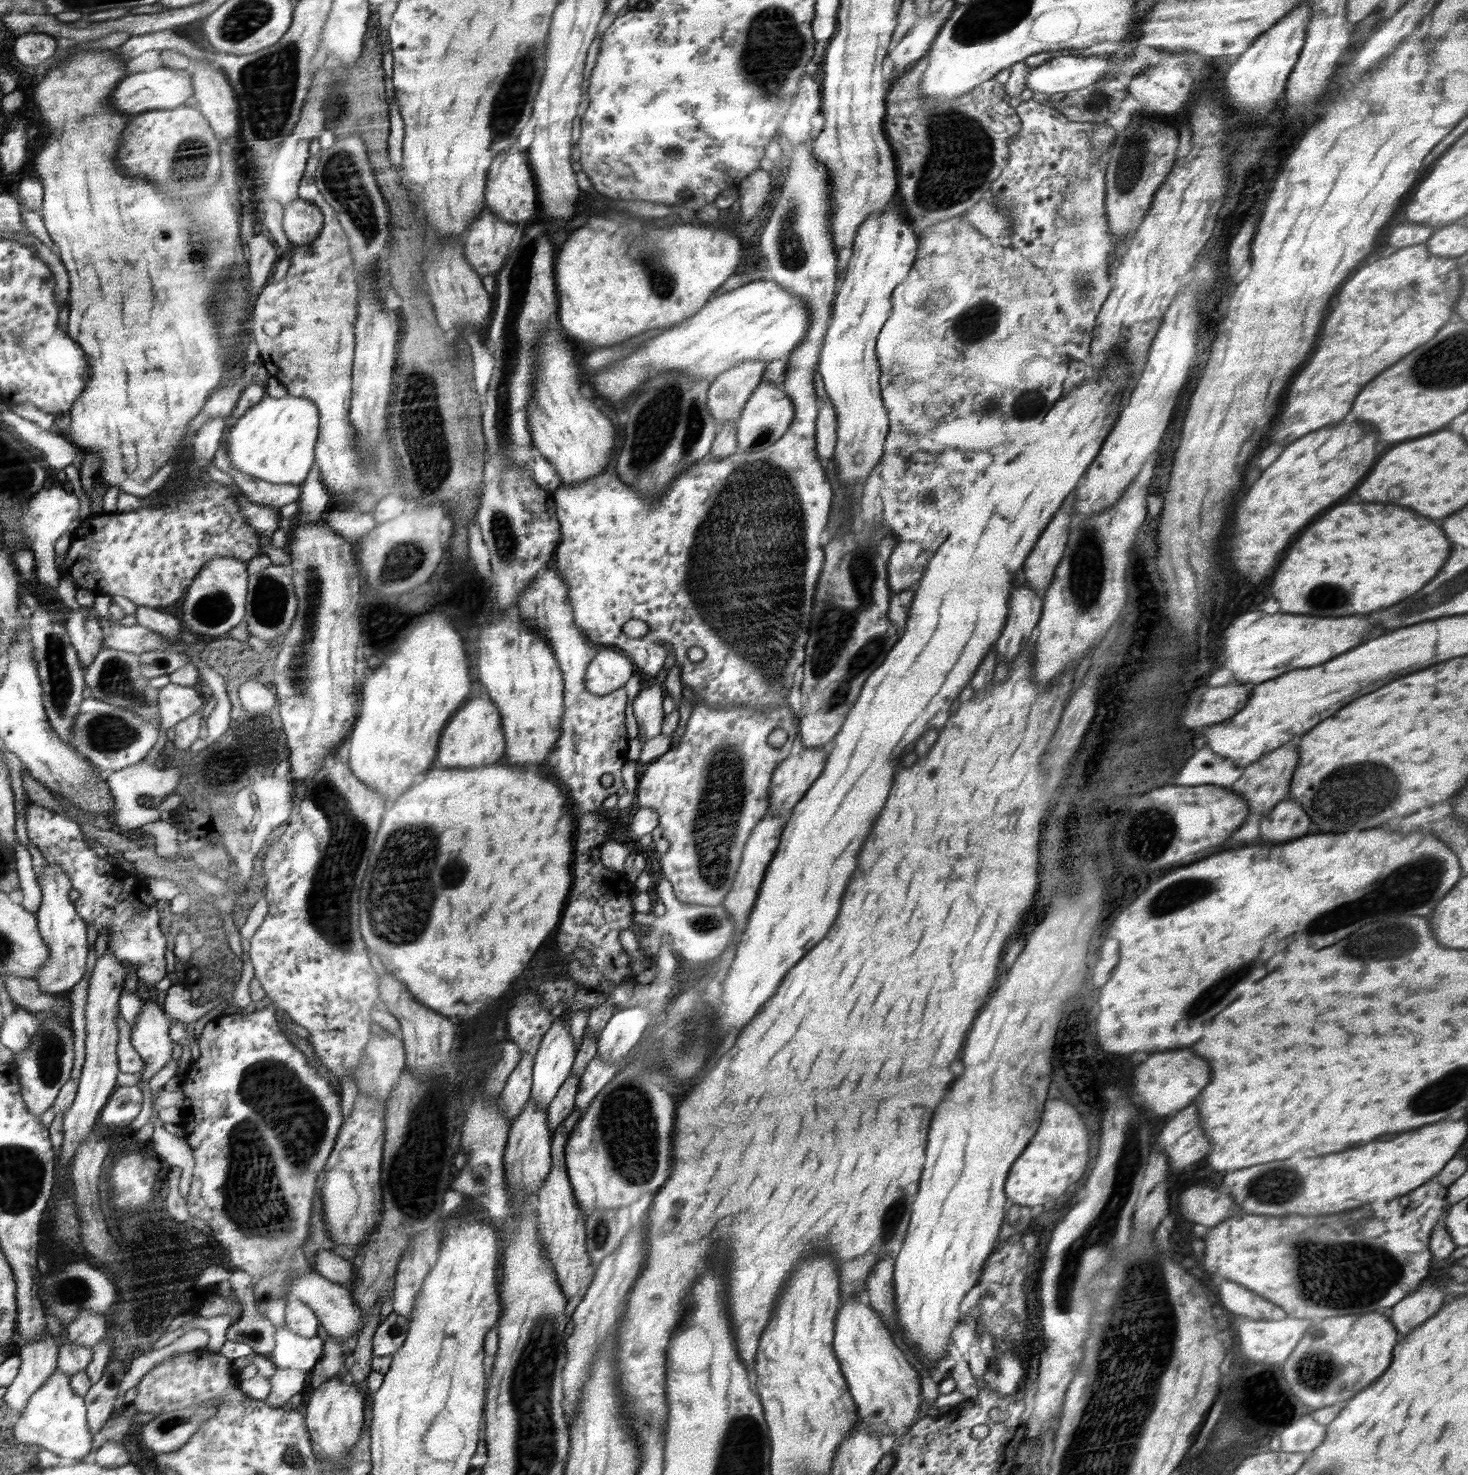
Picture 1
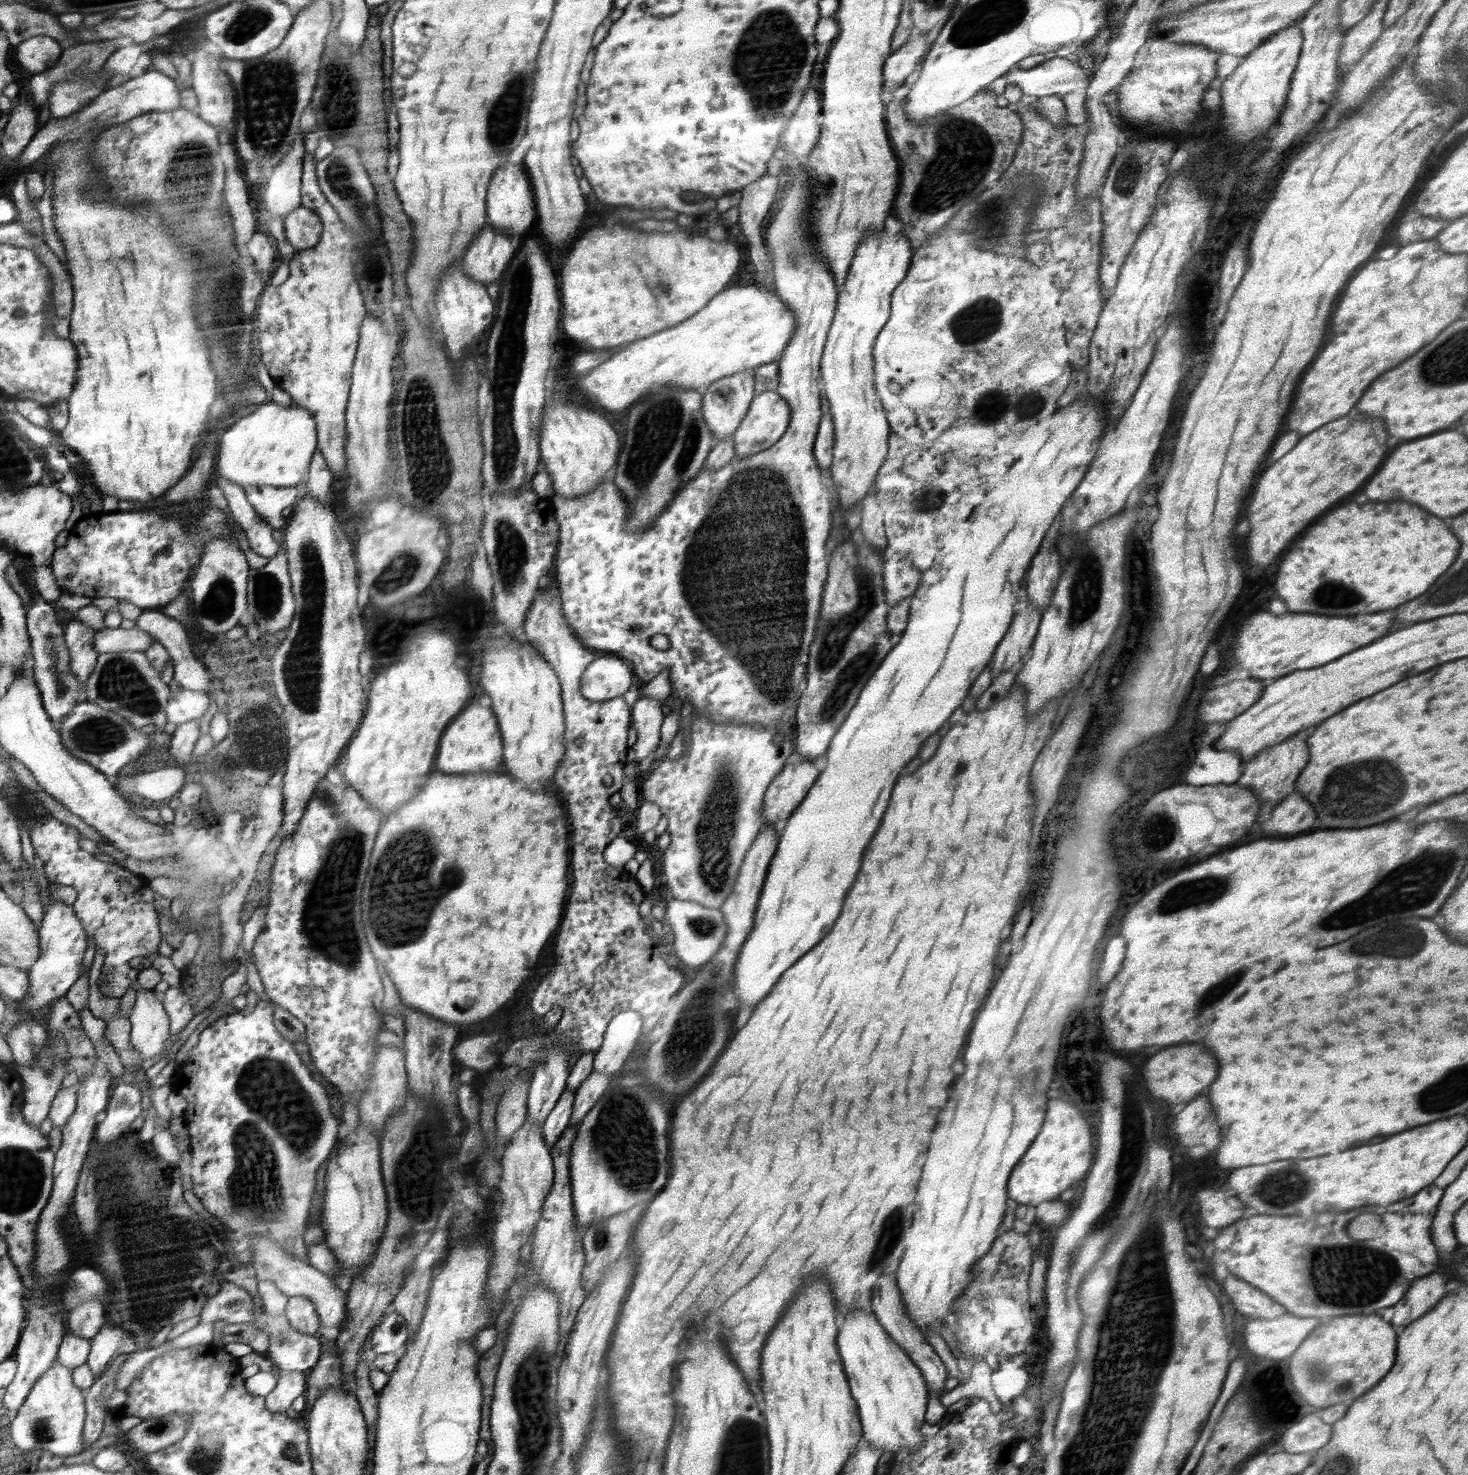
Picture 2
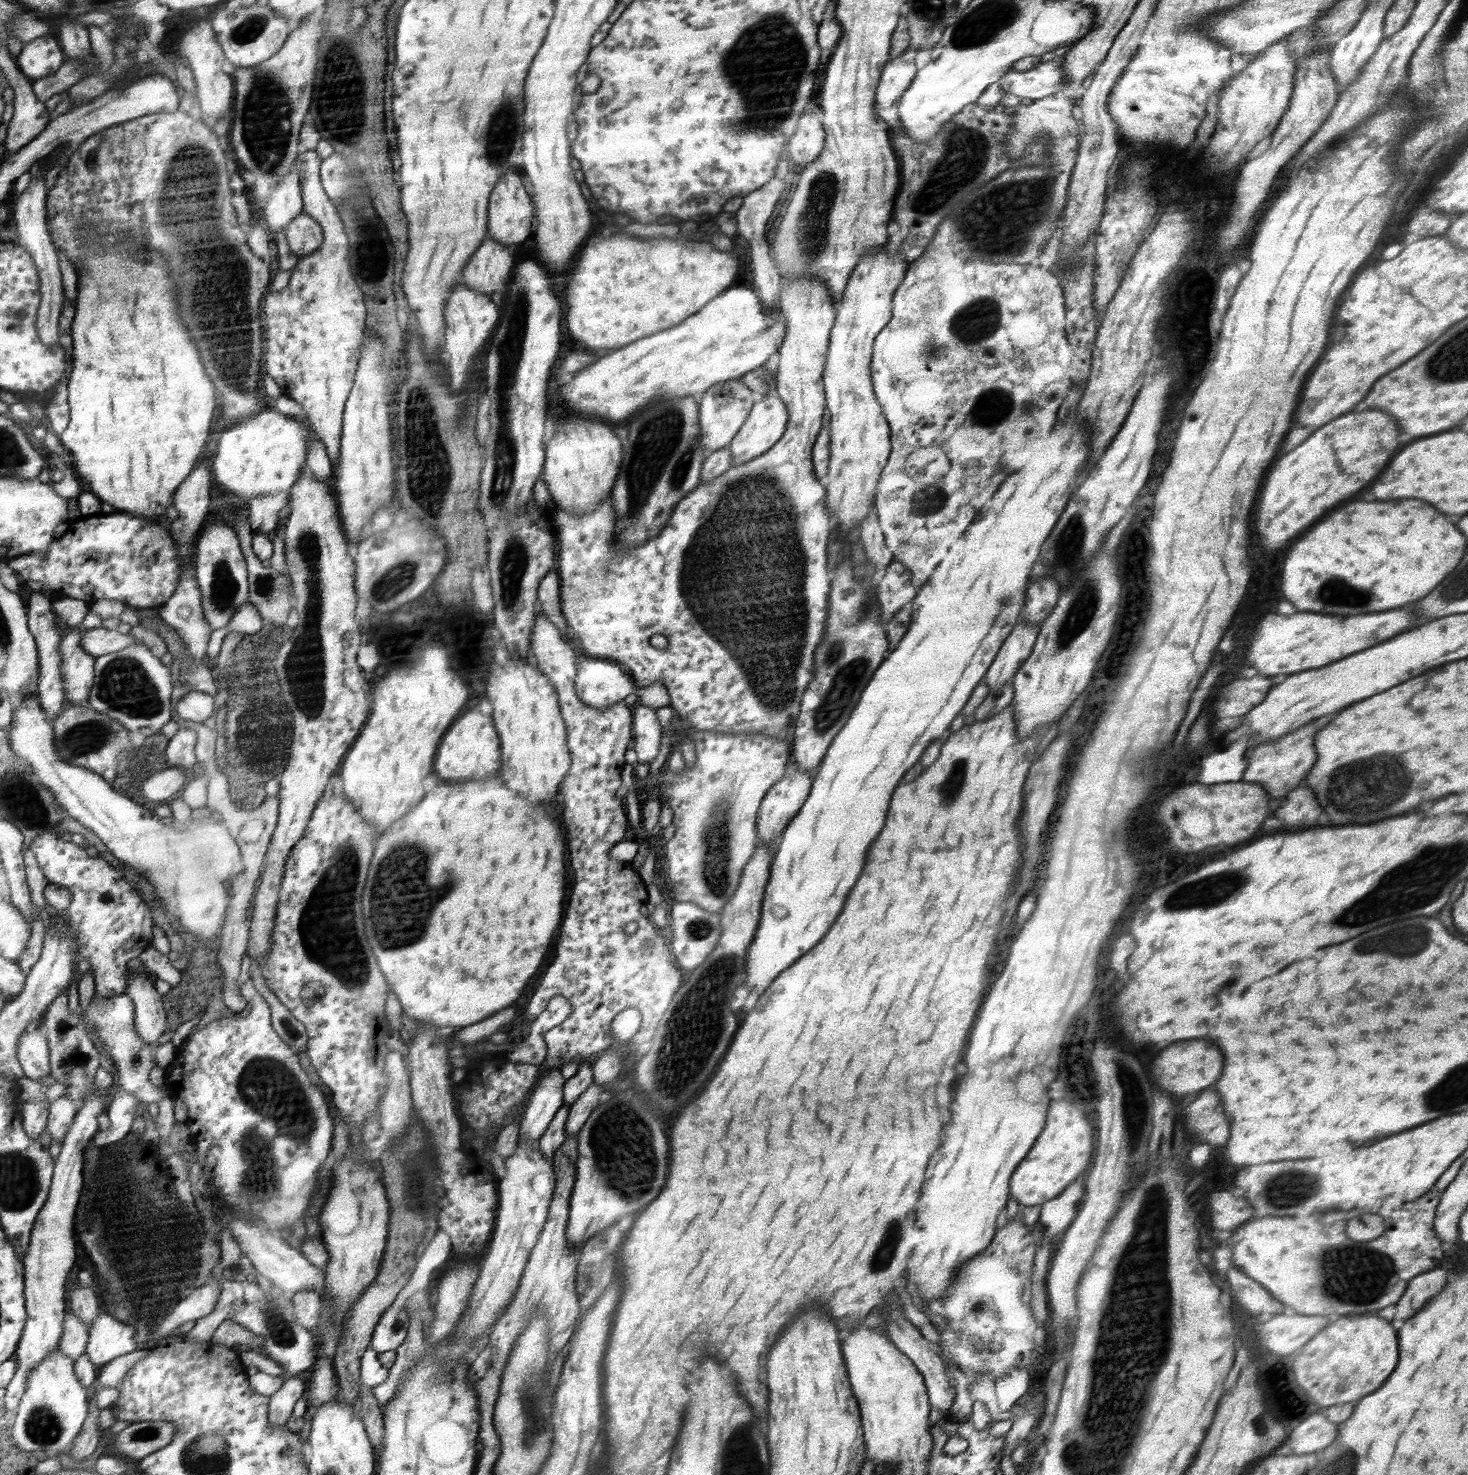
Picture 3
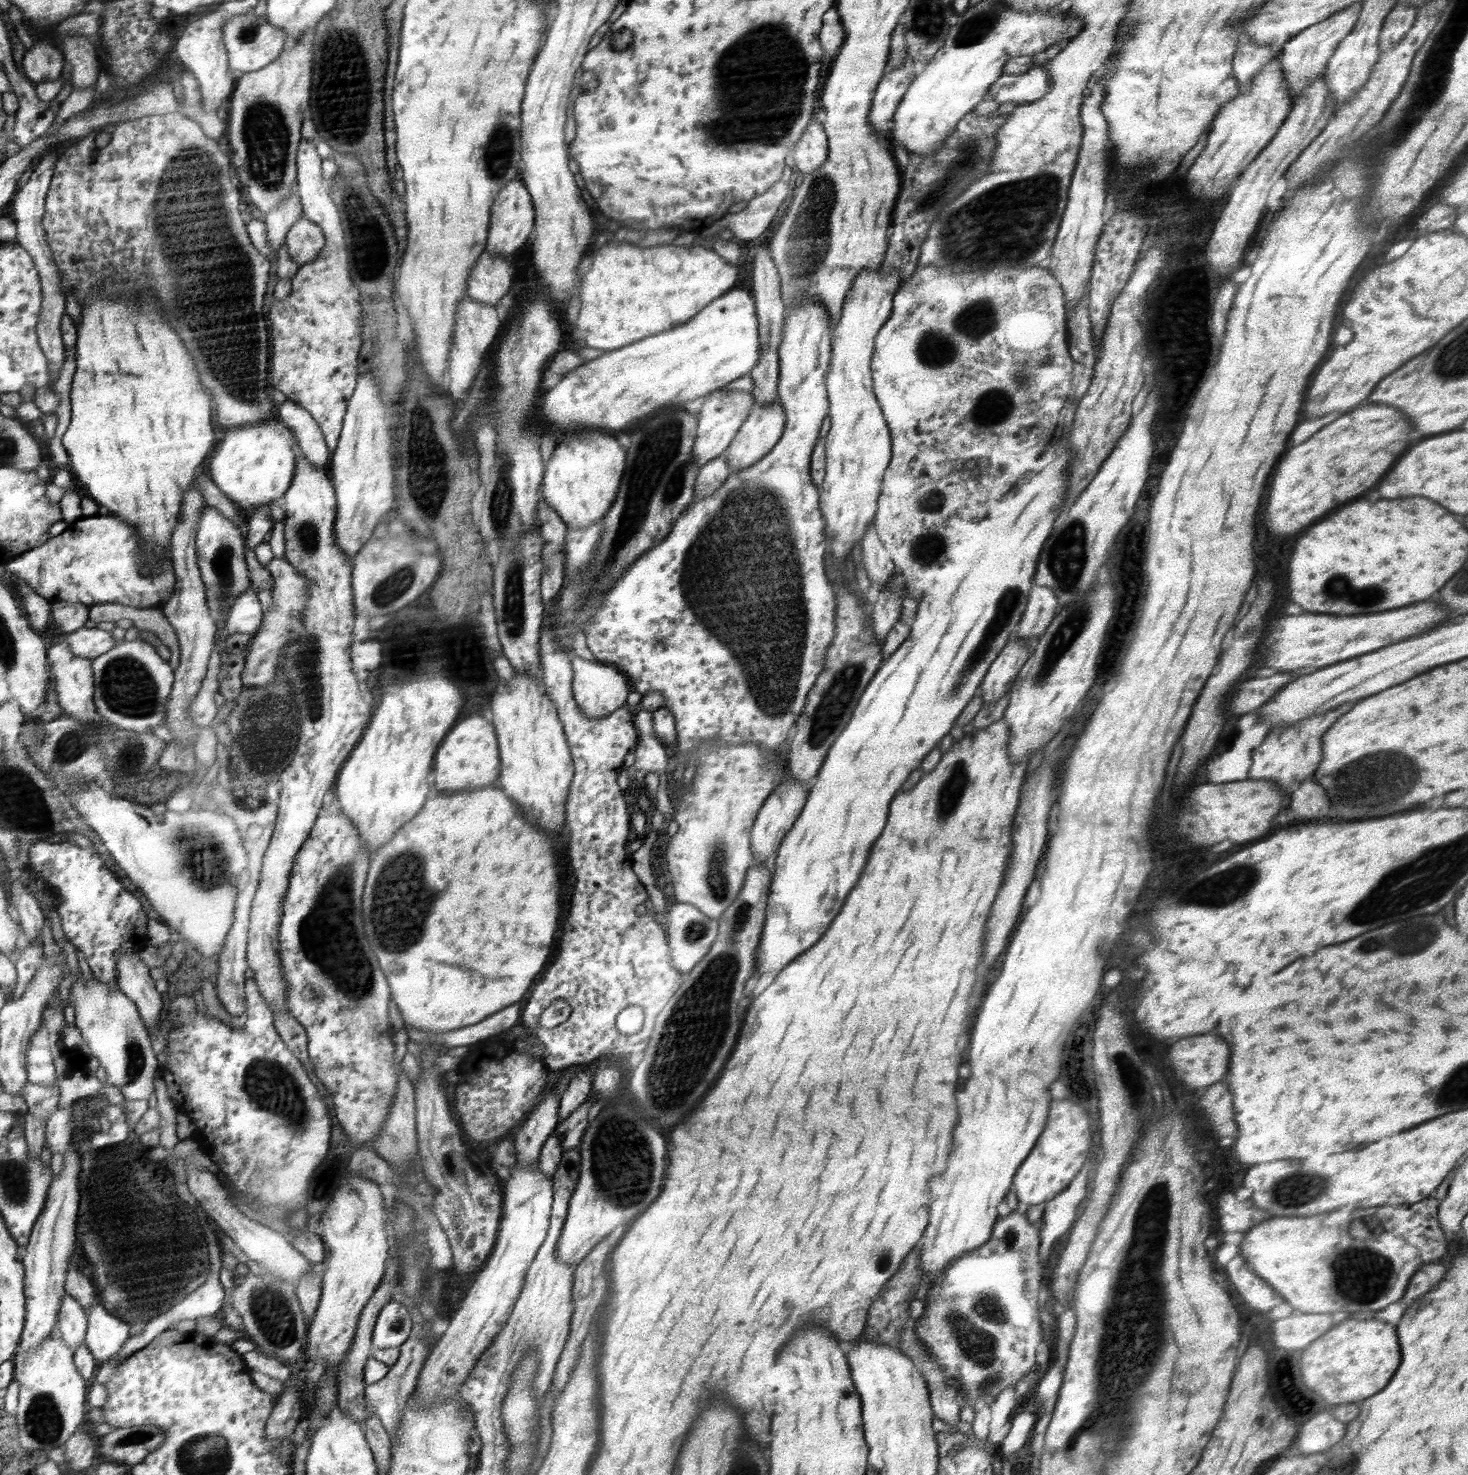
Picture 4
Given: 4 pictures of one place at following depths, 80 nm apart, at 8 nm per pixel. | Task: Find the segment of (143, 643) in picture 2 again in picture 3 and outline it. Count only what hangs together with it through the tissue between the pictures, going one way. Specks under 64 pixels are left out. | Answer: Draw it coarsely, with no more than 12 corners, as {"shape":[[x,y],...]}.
{"shape":[[85,630],[83,649],[96,657],[136,642],[129,633]]}

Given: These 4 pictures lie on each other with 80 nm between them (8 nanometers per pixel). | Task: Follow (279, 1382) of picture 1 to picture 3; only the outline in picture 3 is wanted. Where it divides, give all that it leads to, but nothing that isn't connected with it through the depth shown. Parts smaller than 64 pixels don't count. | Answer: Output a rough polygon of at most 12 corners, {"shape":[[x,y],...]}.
{"shape":[[284,1377],[269,1396],[271,1426],[286,1426],[306,1383]]}

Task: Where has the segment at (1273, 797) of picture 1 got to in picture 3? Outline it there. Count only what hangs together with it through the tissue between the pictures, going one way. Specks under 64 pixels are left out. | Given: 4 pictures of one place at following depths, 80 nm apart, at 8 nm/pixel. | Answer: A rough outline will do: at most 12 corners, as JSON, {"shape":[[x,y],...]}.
{"shape":[[1340,712],[1251,748],[1242,781],[1285,798],[1316,762],[1314,734]]}

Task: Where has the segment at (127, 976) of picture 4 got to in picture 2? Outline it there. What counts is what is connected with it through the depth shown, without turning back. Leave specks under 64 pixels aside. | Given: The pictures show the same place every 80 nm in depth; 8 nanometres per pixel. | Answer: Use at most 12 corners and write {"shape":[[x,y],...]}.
{"shape":[[139,986],[130,1044],[145,1060],[162,1054],[168,1016]]}

